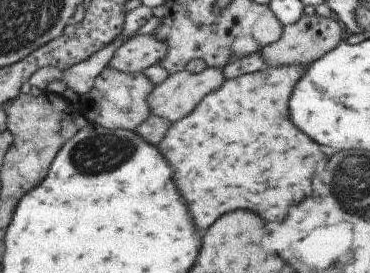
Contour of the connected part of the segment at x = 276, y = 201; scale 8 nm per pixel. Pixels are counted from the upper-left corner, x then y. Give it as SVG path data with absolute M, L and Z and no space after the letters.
M300 64L266 66L224 80L216 91L205 95L188 115L172 123L157 143L164 159L168 159L174 169L174 179L180 183L180 195L184 195L188 203L197 235L202 235L222 214L236 209L258 211L256 207L262 201L272 207L258 215L266 221L278 221L286 215L290 203L298 203L310 195L312 177L320 173L318 163L324 165L328 157L318 149L318 143L308 139L288 119L289 99L294 84L305 74L305 67Z

